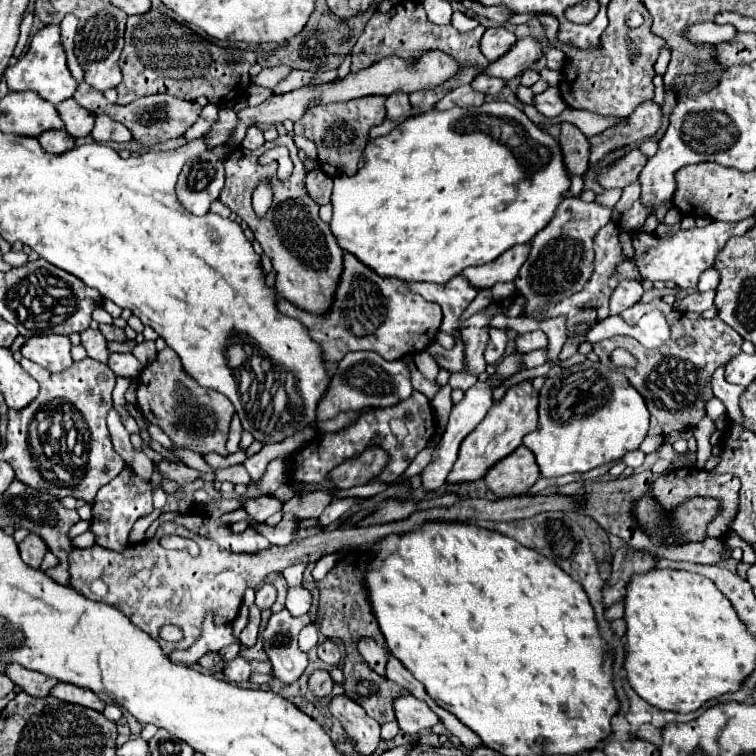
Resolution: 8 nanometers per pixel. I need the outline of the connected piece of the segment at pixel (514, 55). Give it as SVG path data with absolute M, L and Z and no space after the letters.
M525 37L525 39L517 41L511 47L511 51L507 51L503 57L489 63L483 69L483 73L491 75L491 77L499 77L503 81L509 81L509 79L521 75L525 69L529 69L529 65L533 65L541 57L543 57L543 53L541 53L539 41L533 37Z

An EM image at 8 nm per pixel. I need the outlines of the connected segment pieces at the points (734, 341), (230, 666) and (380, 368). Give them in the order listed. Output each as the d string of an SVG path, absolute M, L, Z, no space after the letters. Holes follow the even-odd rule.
M659 301L657 309L661 309L665 313L665 317L671 325L673 337L669 339L669 343L661 345L659 349L645 349L639 341L617 335L617 337L609 337L609 339L595 343L593 351L597 353L597 357L603 365L611 365L609 355L615 347L623 347L637 357L637 361L639 361L637 367L625 371L625 375L627 375L629 383L641 393L641 397L645 399L645 405L651 413L651 427L649 427L647 435L665 437L673 431L693 429L705 417L705 403L713 397L711 395L711 377L717 367L723 367L735 355L741 353L743 337L733 327L727 327L727 323L721 321L719 317L691 321L689 317L685 317L685 313L677 311L675 307L671 307L663 301ZM683 335L691 337L693 343L681 347L677 341Z
M233 659L233 661L227 661L225 663L225 669L223 669L225 677L233 683L243 683L249 679L251 675L251 669L249 669L249 661L245 659Z
M351 351L335 367L329 387L317 405L317 423L337 417L345 411L359 411L363 407L389 407L411 395L409 369L401 361L385 361L375 351Z

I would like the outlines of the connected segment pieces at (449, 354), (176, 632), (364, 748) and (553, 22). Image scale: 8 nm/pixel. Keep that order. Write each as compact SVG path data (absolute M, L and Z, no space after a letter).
M431 343L427 353L437 361L439 367L449 371L463 371L463 343L455 343L453 349L443 349L439 343Z
M165 625L161 628L159 636L171 642L176 642L182 639L182 630L176 626Z
M335 695L329 701L329 711L347 729L359 753L371 755L379 747L379 723L371 719L359 703L351 701L347 695Z
M537 13L535 19L543 25L543 31L545 31L545 35L547 35L549 45L555 47L557 41L559 41L559 39L557 39L557 27L559 27L557 17L555 17L555 15L547 15L547 13Z

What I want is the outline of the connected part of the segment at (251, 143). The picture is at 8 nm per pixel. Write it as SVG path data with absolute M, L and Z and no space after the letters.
M249 127L247 129L247 135L245 135L245 139L241 141L241 145L245 147L245 149L257 149L257 147L261 147L265 143L265 139L263 139L263 131L259 129L259 127Z

